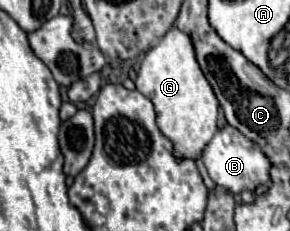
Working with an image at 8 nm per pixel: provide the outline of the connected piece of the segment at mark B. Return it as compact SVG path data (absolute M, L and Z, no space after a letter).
M226 125L224 129L220 129L214 135L210 145L202 153L202 161L204 161L204 167L208 169L210 179L216 185L230 189L234 195L238 195L244 189L254 191L258 185L270 181L270 175L268 175L270 161L268 161L268 157L250 139L246 139L238 129L234 129L230 125Z

